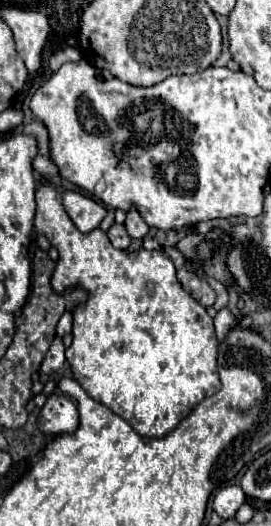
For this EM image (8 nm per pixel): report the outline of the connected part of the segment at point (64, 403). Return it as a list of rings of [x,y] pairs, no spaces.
[[[53,393],[41,409],[41,421],[51,429],[73,429],[79,421],[77,405],[69,397]]]

